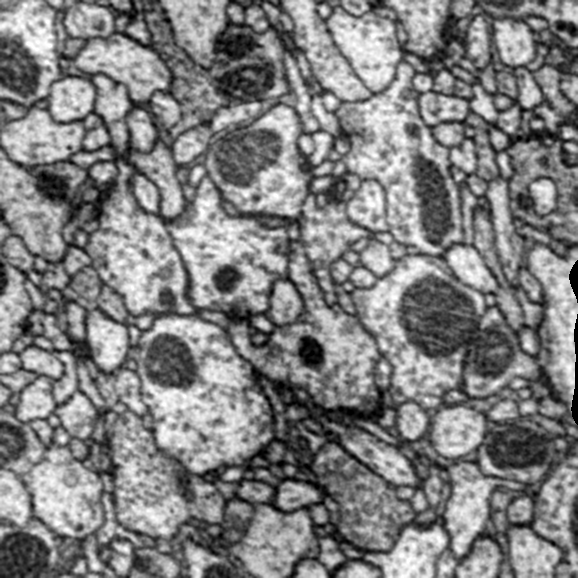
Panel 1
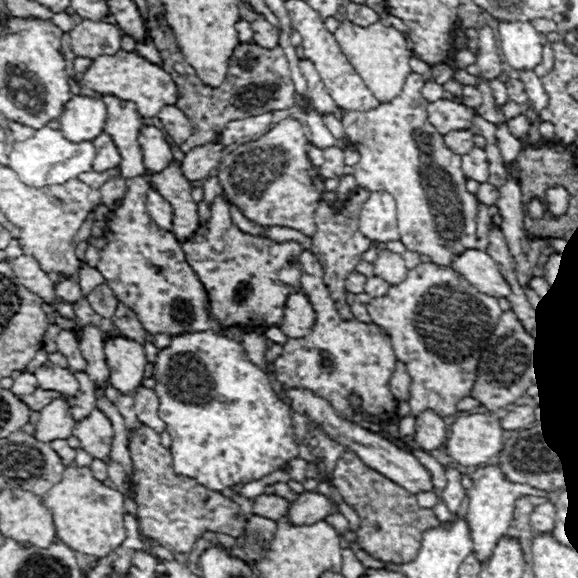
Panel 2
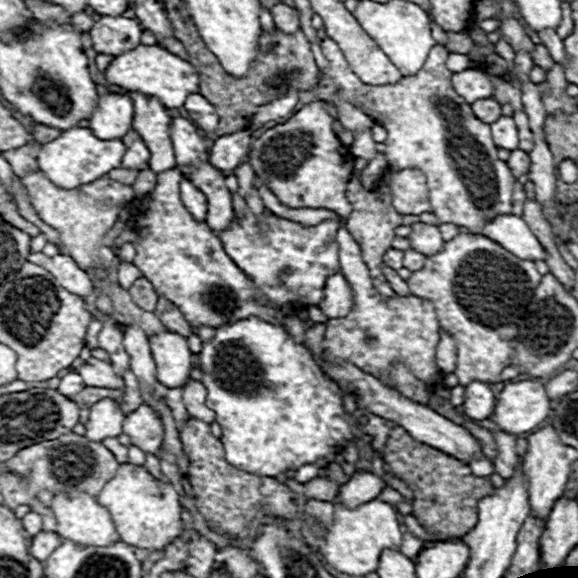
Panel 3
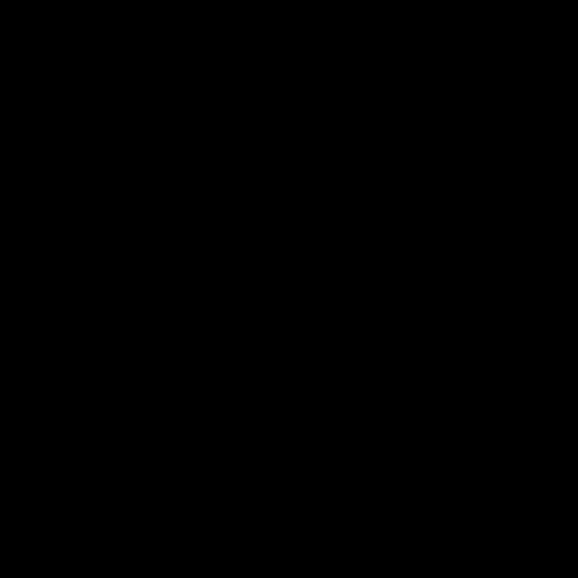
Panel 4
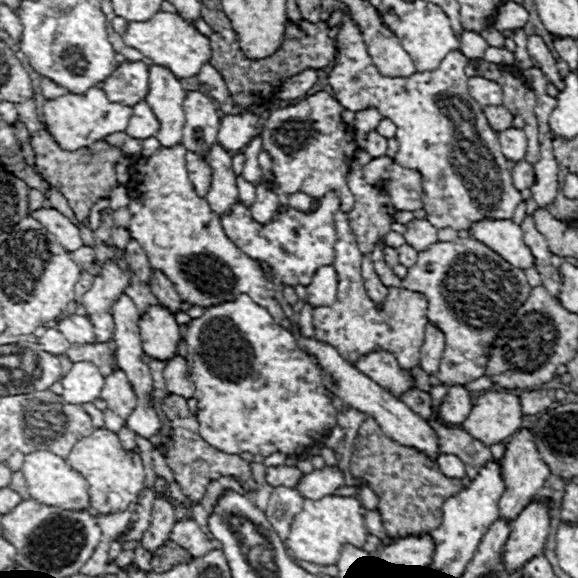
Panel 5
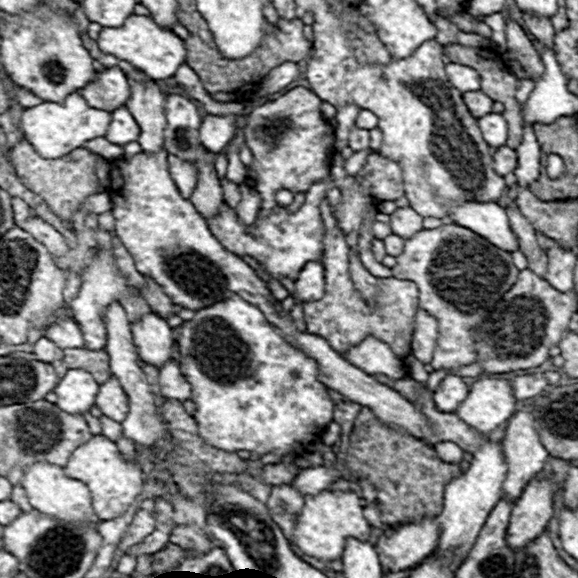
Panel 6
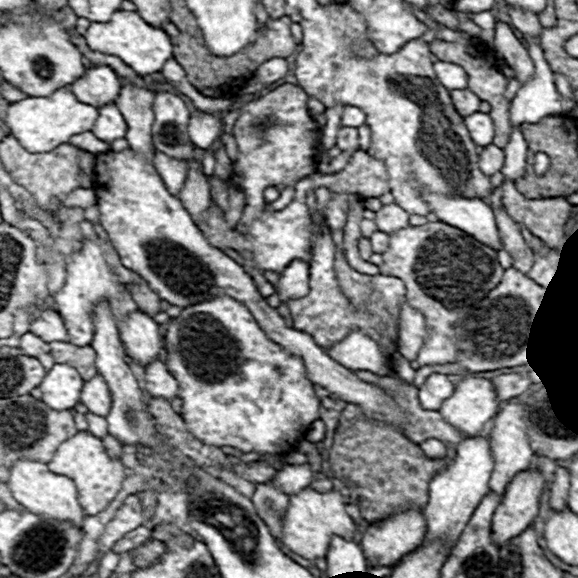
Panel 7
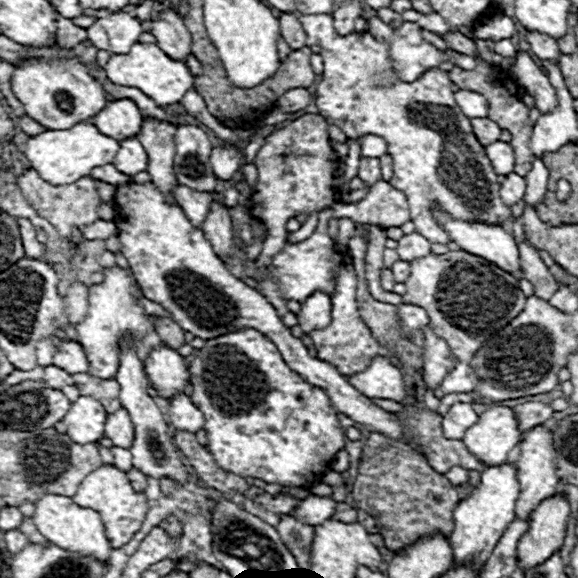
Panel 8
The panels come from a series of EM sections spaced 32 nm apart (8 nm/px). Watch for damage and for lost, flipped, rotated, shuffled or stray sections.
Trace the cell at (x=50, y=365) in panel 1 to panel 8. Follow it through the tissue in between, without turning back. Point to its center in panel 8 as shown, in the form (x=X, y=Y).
(x=71, y=357)

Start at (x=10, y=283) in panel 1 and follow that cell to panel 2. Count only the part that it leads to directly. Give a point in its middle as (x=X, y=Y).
(x=3, y=322)

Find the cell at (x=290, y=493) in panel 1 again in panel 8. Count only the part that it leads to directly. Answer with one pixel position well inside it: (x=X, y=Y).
(x=315, y=510)

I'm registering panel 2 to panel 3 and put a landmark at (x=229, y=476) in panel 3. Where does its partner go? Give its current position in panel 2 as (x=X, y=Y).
(x=175, y=487)

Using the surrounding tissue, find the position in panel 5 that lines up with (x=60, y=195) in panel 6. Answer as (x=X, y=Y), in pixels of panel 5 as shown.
(x=76, y=187)

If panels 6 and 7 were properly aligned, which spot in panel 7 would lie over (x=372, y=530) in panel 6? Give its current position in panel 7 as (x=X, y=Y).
(x=356, y=528)

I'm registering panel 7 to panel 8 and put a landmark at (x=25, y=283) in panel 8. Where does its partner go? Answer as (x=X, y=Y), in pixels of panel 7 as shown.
(x=2, y=250)

